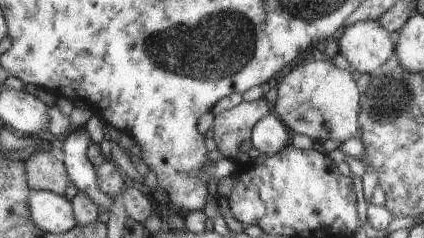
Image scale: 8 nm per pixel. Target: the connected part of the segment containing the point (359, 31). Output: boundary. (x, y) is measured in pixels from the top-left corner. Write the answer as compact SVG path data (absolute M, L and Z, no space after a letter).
M378 20L358 21L344 29L337 42L339 53L346 57L354 71L370 74L394 53L390 34Z

